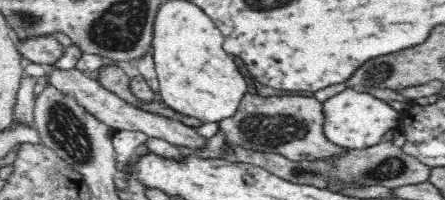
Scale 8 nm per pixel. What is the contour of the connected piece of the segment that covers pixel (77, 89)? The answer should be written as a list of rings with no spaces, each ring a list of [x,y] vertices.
[[[52,63],[52,65],[46,65],[45,70],[46,75],[49,77],[49,83],[52,86],[56,86],[56,89],[62,93],[73,95],[86,111],[89,111],[96,119],[99,119],[102,123],[109,125],[113,129],[141,131],[150,137],[165,139],[172,145],[182,145],[182,147],[194,150],[203,150],[208,143],[209,139],[198,134],[196,128],[158,114],[147,112],[136,106],[131,106],[115,93],[106,90],[99,81],[85,77],[84,72],[76,69],[76,67],[72,69],[60,69],[55,66],[55,63]]]

